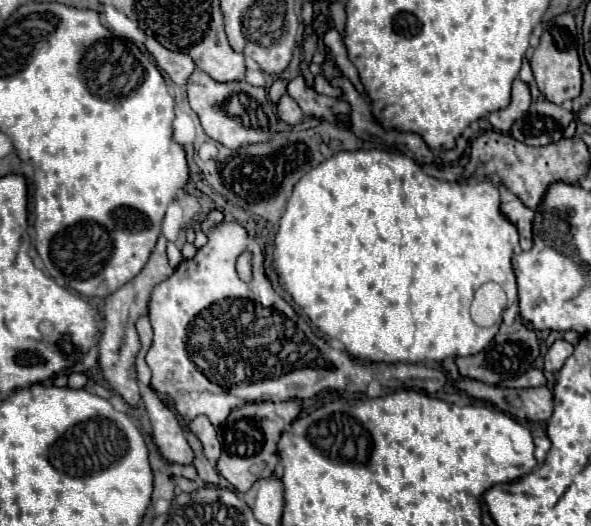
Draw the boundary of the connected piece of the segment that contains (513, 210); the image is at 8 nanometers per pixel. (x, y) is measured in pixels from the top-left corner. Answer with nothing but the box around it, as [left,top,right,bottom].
[502,192,534,250]

